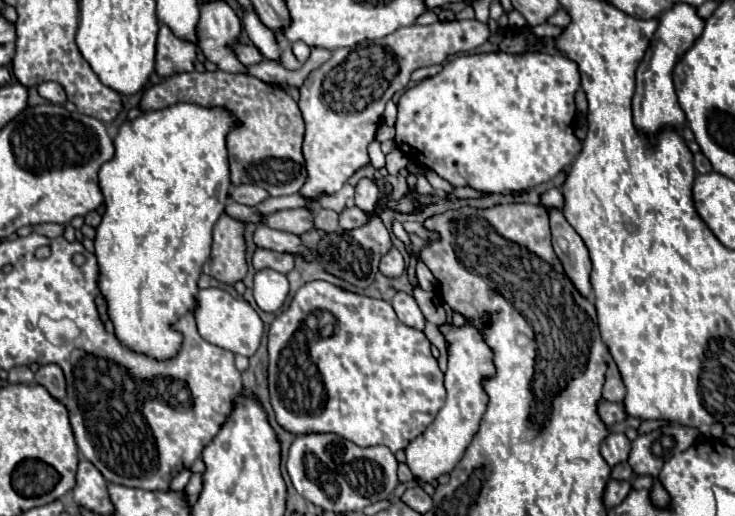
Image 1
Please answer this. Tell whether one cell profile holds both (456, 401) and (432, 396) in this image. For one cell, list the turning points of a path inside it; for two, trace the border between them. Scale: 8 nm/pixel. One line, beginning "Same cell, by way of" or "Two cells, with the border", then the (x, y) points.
Two cells, with the border (405, 450), (416, 437), (424, 433), (428, 425), (432, 424), (438, 411), (444, 406), (447, 397), (443, 380), (444, 374)

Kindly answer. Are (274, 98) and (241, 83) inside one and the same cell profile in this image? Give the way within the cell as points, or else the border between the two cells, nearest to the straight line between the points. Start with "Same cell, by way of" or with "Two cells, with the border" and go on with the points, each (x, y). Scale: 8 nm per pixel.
Same cell, by way of (258, 85)

